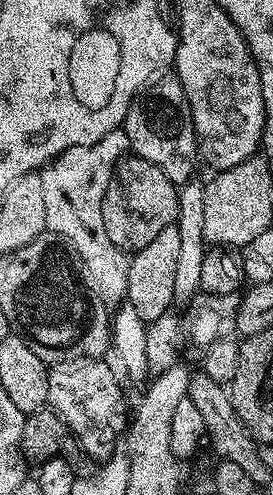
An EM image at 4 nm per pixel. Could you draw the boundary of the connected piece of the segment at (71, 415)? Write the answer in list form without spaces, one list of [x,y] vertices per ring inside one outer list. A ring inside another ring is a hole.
[[[84,358],[50,367],[47,375],[47,400],[67,425],[68,431],[89,457],[106,460],[116,453],[115,441],[124,437],[129,426],[128,411],[123,411],[123,390],[106,361]]]

